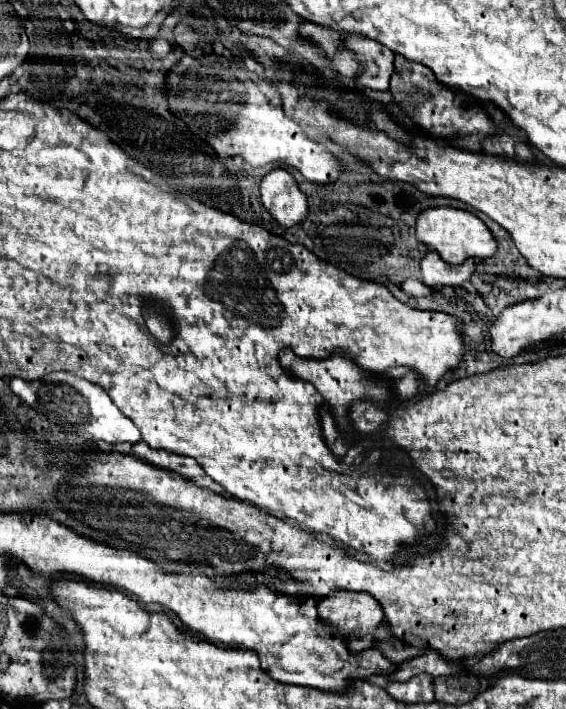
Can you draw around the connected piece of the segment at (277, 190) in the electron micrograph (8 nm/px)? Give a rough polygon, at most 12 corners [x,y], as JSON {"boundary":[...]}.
{"boundary":[[269,171],[259,191],[281,227],[307,217],[307,197],[287,171]]}

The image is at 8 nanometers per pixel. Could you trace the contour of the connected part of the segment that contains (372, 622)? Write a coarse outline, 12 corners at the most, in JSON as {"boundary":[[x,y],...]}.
{"boundary":[[333,589],[317,601],[351,649],[373,645],[381,605],[361,591]]}

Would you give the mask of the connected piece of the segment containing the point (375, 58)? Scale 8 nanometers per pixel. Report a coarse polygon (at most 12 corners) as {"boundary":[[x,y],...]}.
{"boundary":[[363,35],[345,45],[359,55],[365,71],[357,85],[389,89],[393,51]]}

